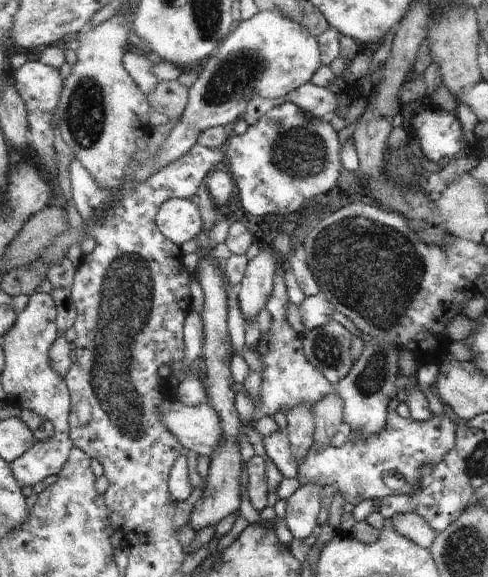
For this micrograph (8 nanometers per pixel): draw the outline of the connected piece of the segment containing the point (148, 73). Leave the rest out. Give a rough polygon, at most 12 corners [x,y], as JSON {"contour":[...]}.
{"contour":[[134,48],[122,58],[124,69],[146,97],[160,83],[152,73],[155,57]]}

